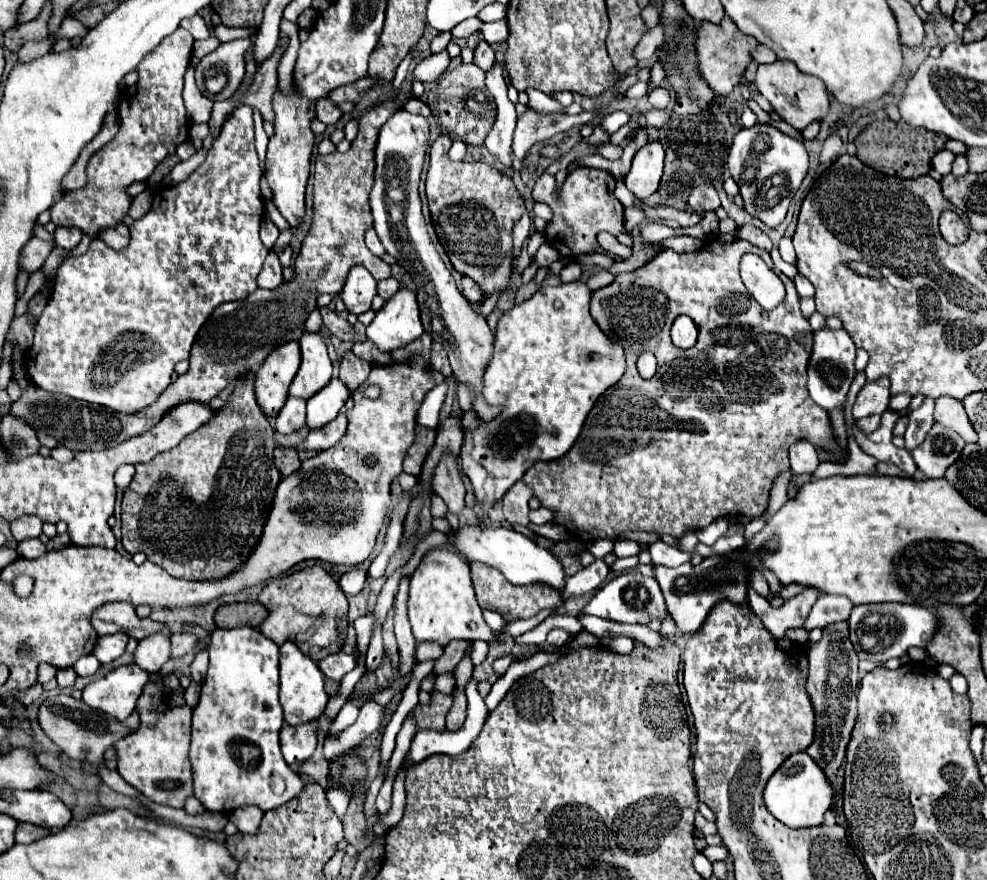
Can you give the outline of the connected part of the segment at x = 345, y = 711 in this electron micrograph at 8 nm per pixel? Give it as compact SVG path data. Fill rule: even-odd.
M346 702L346 704L344 704L344 708L340 710L340 714L336 716L334 724L330 726L328 734L338 734L340 730L348 728L348 726L356 720L356 716L358 716L358 708L356 708L356 706L350 706L350 702Z

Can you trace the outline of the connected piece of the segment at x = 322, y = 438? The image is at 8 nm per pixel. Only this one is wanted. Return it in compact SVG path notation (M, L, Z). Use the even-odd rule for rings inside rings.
M340 412L324 430L314 430L308 434L308 438L298 444L298 446L292 446L296 452L322 452L322 450L328 450L332 448L334 444L338 444L338 440L344 436L346 432L346 426L348 426L348 418L344 412Z

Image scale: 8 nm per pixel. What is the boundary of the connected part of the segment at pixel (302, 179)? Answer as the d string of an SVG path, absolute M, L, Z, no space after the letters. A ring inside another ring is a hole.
M282 92L274 94L274 136L268 144L266 154L266 180L272 190L272 202L280 210L280 214L290 222L290 226L298 226L304 218L304 190L310 172L310 154L314 148L314 134L310 130L310 120L314 118L314 102L296 94L294 98L286 98Z

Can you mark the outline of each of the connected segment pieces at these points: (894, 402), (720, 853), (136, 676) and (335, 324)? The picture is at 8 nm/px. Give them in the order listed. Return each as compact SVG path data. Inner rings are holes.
M897 394L891 397L889 402L889 408L895 411L901 411L906 409L912 400L912 396L909 394Z
M707 846L704 850L703 854L710 860L710 862L714 863L716 861L722 861L727 858L728 850L725 846Z
M118 666L106 676L90 682L82 692L82 700L88 706L114 716L116 720L124 720L136 708L136 700L148 682L150 672L140 666Z
M322 308L322 320L324 320L324 326L340 340L344 342L354 342L354 328L340 316L334 314L334 310L330 308Z

